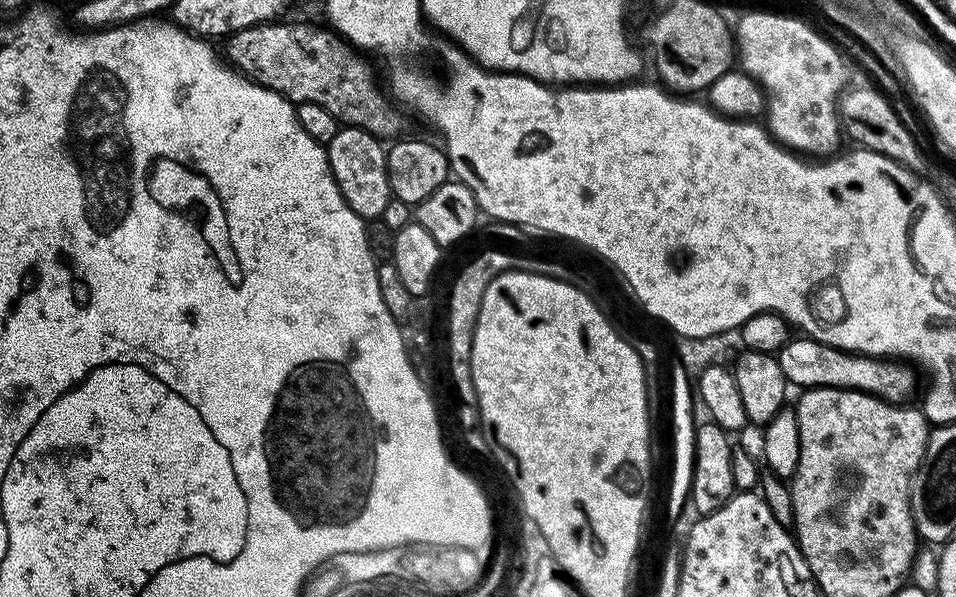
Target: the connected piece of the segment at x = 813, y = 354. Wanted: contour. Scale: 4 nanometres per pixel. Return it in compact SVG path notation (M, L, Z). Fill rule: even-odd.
M811 338L789 339L780 349L778 359L782 374L789 385L797 384L797 389L809 388L853 388L855 392L869 392L879 400L889 400L892 404L904 404L916 392L917 369L911 363L896 358L862 356L858 352L844 352L829 344Z

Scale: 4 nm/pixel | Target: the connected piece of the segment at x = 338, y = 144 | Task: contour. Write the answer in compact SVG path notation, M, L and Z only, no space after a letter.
M341 126L338 134L334 134L334 138L330 138L326 146L328 165L342 198L348 203L350 210L354 210L354 214L358 214L365 222L379 221L387 204L394 199L390 190L386 148L380 144L383 143L366 130Z

